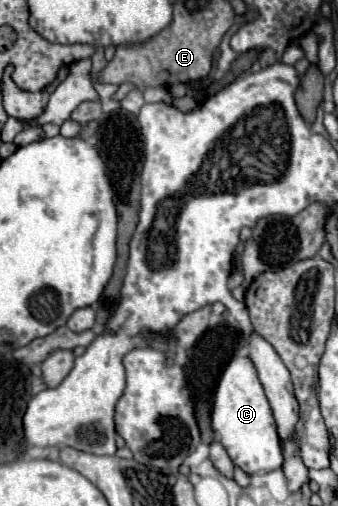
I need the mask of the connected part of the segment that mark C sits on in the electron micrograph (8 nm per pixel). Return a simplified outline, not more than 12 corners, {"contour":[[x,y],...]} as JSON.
{"contour":[[248,356],[222,374],[214,438],[248,476],[282,468],[284,442]]}

